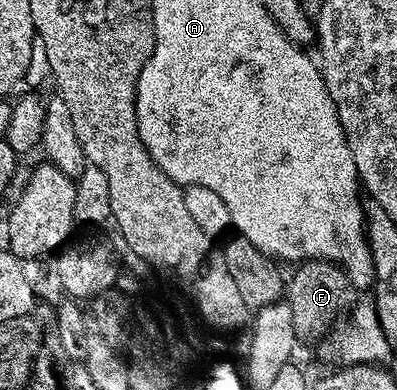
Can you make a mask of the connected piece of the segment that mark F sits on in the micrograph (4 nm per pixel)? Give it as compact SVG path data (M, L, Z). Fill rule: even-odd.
M322 259L306 260L298 263L294 268L297 269L294 270L293 277L290 275L287 280L287 302L291 306L291 326L295 326L298 341L317 342L352 309L359 292L354 288L351 278L340 264L332 264L331 261Z

